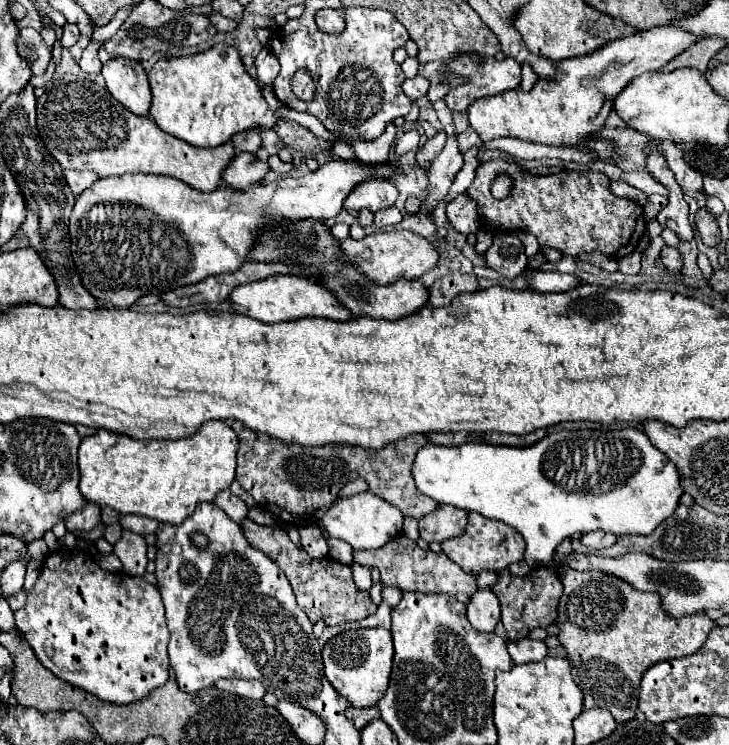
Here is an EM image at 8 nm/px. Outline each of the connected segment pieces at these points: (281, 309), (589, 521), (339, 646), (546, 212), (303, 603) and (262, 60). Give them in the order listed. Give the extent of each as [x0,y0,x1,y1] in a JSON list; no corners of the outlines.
[[230,275,352,323],[412,427,684,567],[322,627,392,707],[466,159,646,257],[240,517,376,625],[254,47,278,85]]

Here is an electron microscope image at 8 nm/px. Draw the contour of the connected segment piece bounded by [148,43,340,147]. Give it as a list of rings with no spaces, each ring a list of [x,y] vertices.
[[[216,43],[204,53],[160,59],[148,77],[152,87],[152,107],[148,115],[162,131],[184,139],[194,147],[218,147],[230,141],[230,137],[236,133],[248,129],[272,129],[278,119],[296,121],[310,129],[316,137],[328,137],[334,143],[340,141],[340,137],[326,133],[322,123],[308,113],[286,107],[282,111],[272,111],[263,97],[262,89],[244,69],[242,59],[232,45]]]

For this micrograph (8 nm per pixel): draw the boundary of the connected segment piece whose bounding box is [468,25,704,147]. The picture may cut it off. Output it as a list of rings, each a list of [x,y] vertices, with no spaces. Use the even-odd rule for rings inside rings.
[[[676,25],[654,27],[650,31],[638,31],[632,37],[622,37],[604,45],[602,49],[586,55],[574,57],[558,63],[554,79],[538,79],[532,91],[524,93],[520,89],[502,95],[478,99],[470,105],[468,117],[474,131],[484,143],[498,137],[516,137],[522,141],[544,143],[554,147],[574,147],[586,141],[586,137],[596,137],[614,107],[616,95],[638,75],[660,71],[668,61],[684,53],[694,43],[704,37],[680,29]],[[606,103],[606,115],[598,115]]]

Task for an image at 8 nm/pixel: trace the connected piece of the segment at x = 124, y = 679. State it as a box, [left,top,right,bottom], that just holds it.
[16,549,170,705]

